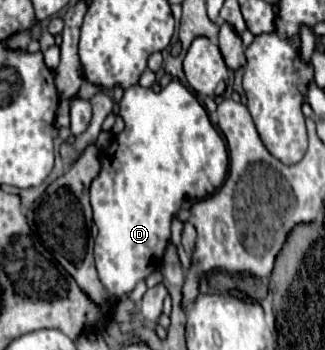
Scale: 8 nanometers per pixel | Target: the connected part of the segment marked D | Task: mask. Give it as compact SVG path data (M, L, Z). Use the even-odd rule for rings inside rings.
M171 81L159 93L141 85L127 87L121 99L121 117L125 119L125 131L119 135L121 149L117 141L113 141L103 151L99 175L91 181L89 189L93 221L99 231L93 251L95 265L105 291L113 297L129 295L141 279L147 279L155 269L159 269L167 245L171 243L171 223L181 209L183 197L189 195L193 199L203 199L215 193L227 175L225 141L211 125L207 111L195 95L179 81ZM133 133L139 135L137 141L131 137Z

